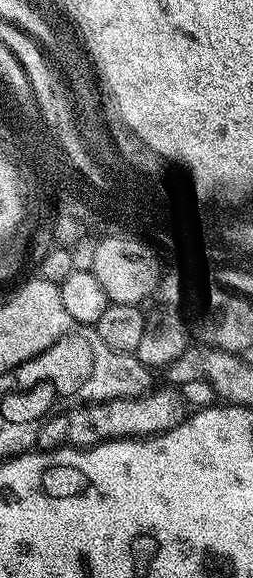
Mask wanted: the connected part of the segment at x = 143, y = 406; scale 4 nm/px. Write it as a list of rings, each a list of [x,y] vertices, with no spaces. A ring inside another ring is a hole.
[[[164,385],[156,391],[150,389],[144,395],[127,395],[99,401],[82,403],[80,407],[68,412],[69,440],[72,446],[79,448],[94,447],[112,439],[136,439],[150,435],[161,435],[179,425],[190,414],[191,406],[185,400],[184,390],[173,385]]]

